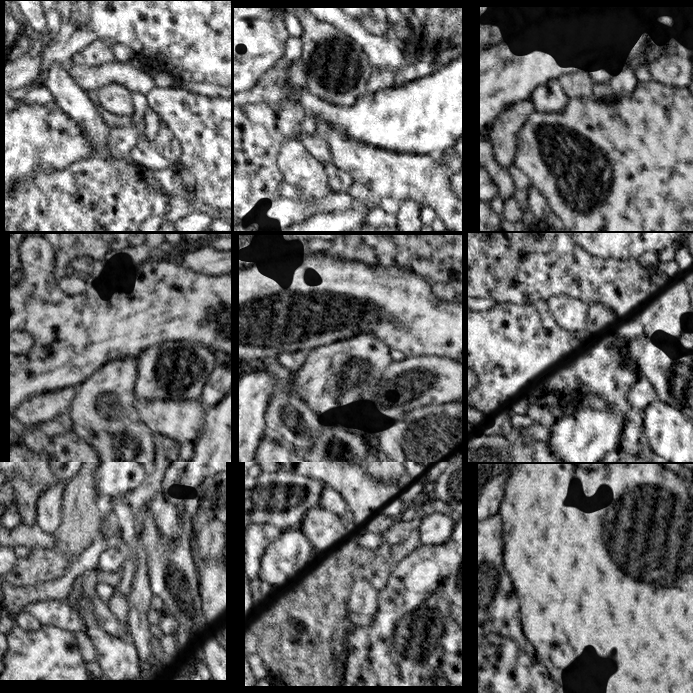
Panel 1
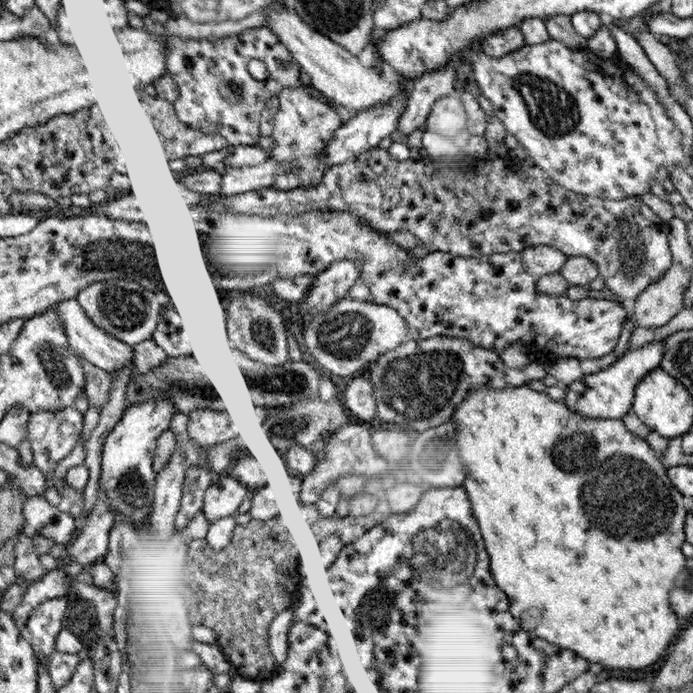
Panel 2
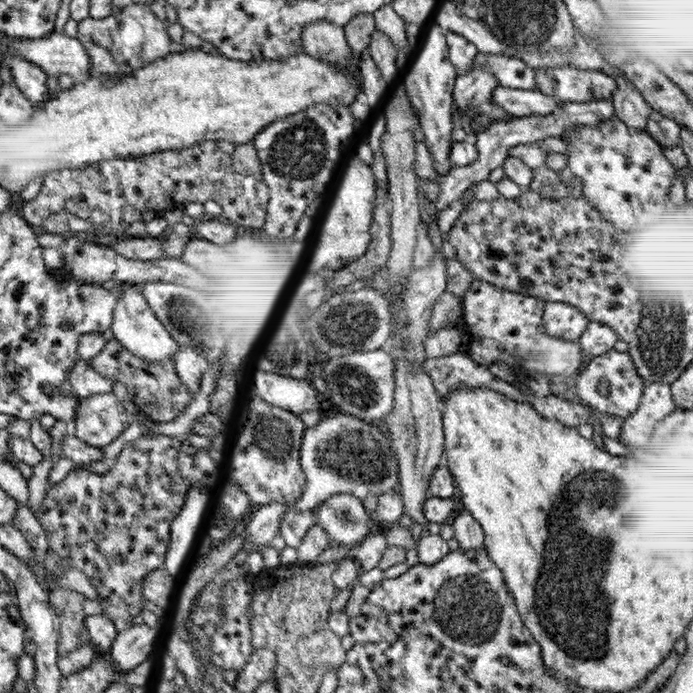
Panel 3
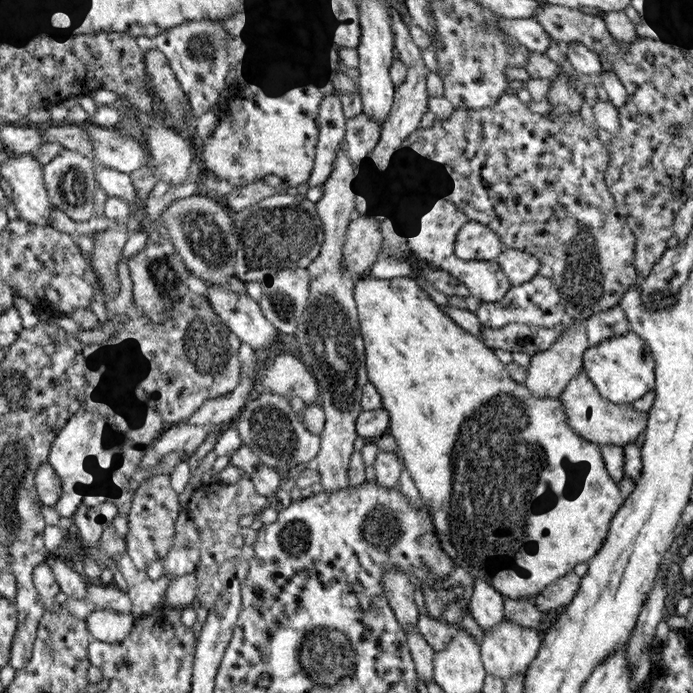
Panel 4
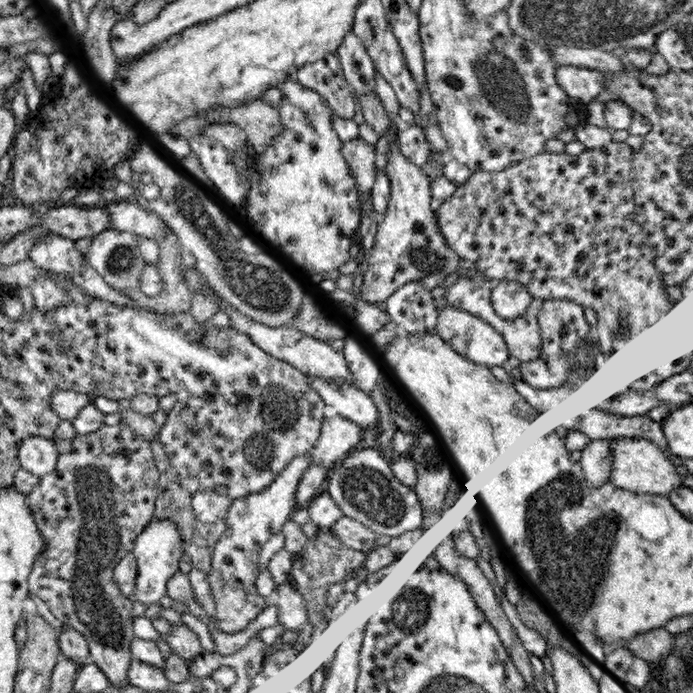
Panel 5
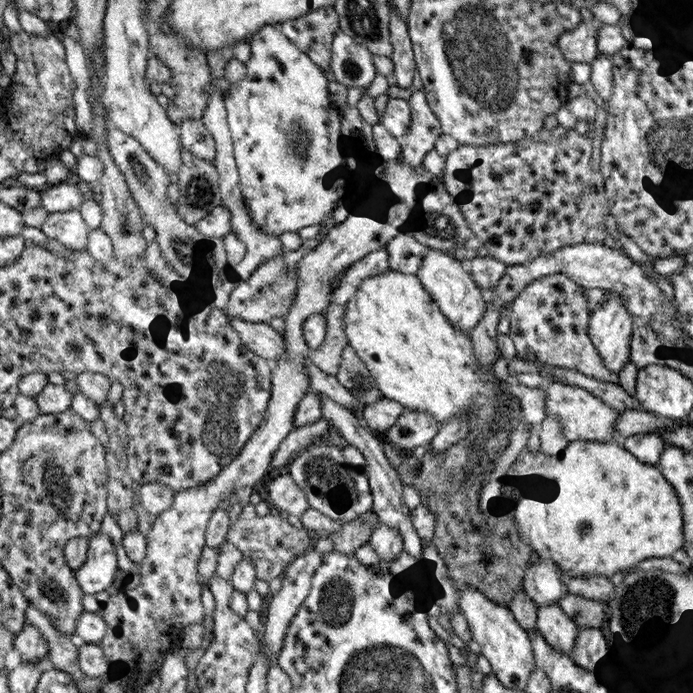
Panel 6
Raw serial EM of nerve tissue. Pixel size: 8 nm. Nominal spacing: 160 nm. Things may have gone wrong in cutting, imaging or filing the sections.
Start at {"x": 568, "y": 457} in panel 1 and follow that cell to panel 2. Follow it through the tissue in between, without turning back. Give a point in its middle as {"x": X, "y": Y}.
{"x": 609, "y": 394}

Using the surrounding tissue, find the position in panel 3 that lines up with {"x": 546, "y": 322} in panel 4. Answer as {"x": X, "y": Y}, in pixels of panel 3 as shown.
{"x": 624, "y": 400}

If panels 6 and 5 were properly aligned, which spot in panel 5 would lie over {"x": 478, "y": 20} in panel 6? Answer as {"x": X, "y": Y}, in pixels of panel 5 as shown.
{"x": 499, "y": 50}

